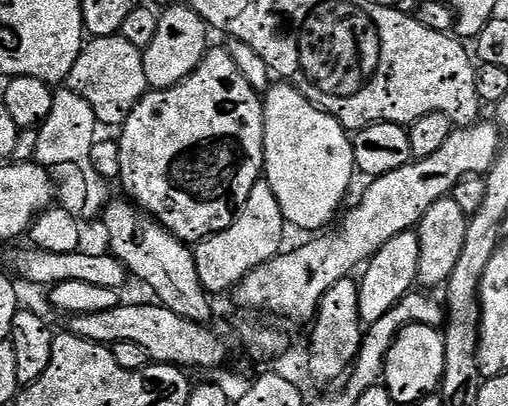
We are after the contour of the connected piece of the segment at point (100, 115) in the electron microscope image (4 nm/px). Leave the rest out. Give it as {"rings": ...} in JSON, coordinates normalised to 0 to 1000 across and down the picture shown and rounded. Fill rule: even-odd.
{"rings":[[[236,84],[177,96],[161,116],[148,163],[140,163],[132,214],[179,256],[193,308],[244,305],[258,271],[295,224],[289,182],[281,182],[280,121],[258,113]]]}

